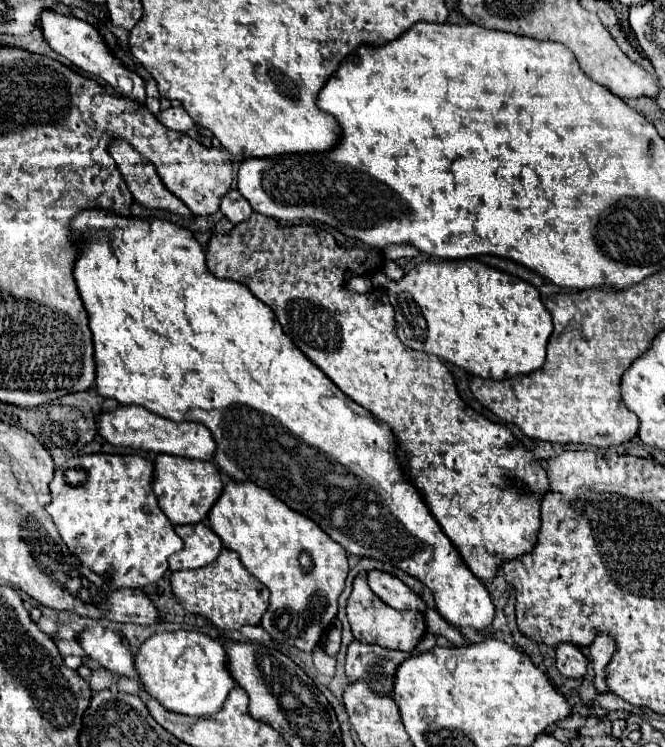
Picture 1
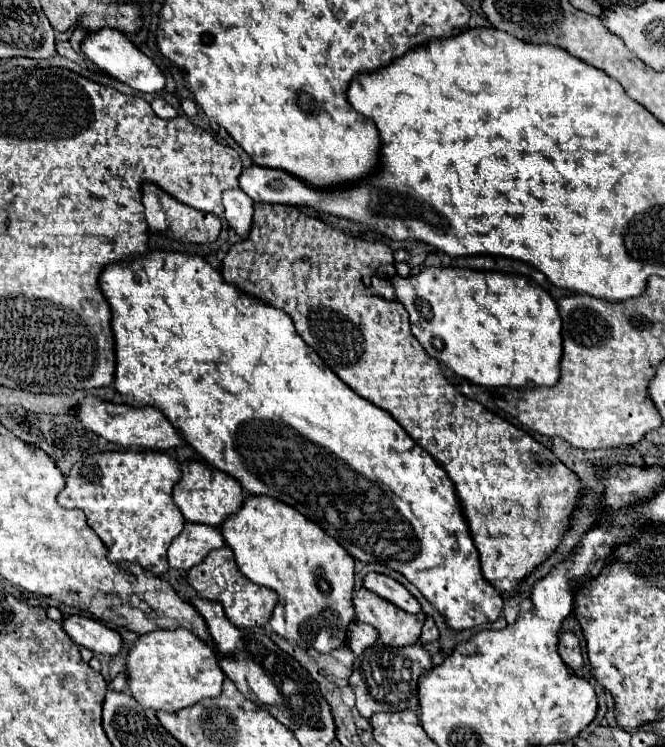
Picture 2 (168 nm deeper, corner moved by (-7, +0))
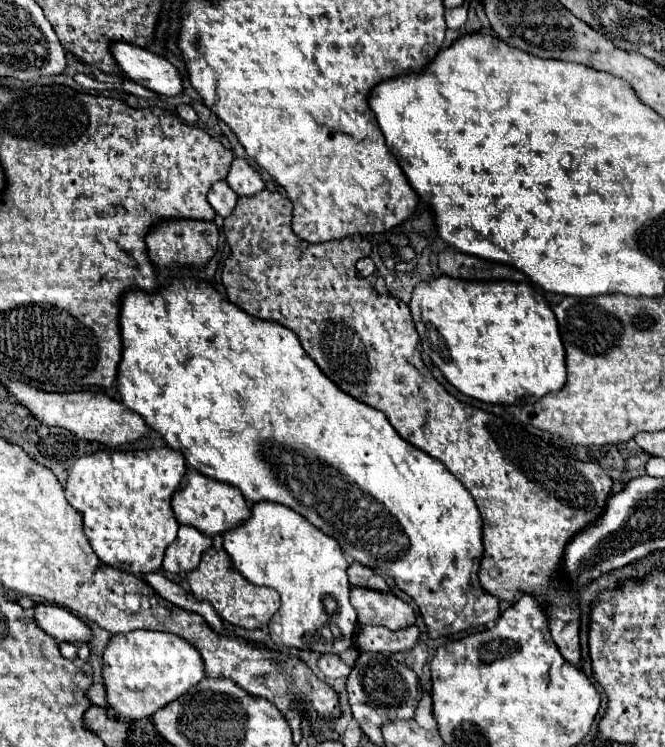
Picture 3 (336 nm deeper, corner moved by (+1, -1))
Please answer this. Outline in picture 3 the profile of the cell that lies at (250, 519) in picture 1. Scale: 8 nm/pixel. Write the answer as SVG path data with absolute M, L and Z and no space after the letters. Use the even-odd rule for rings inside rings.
M261 502L253 506L249 520L223 534L223 548L233 560L233 566L251 584L267 586L281 594L281 610L269 622L269 634L277 646L311 650L319 654L323 652L341 654L353 646L353 636L357 630L357 612L349 602L347 560L333 536L325 536L325 532L317 532L313 524L305 522L301 516L297 516L297 512L285 508L283 504ZM329 602L333 602L335 608L327 610Z

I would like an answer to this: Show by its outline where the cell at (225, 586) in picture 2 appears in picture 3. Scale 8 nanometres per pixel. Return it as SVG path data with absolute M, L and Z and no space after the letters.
M209 548L203 552L199 566L187 574L187 582L191 586L191 592L197 596L197 600L207 600L213 604L213 608L219 612L219 616L231 624L243 626L243 628L263 628L269 624L277 608L281 606L281 600L273 588L255 586L249 580L241 576L241 572L231 566L227 552L223 548Z

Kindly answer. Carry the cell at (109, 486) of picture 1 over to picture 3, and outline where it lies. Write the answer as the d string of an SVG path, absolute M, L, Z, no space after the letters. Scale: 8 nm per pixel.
M167 446L147 450L99 450L89 456L81 456L73 464L65 484L65 496L67 502L83 514L85 534L95 554L109 566L141 576L161 568L165 548L177 538L179 522L171 510L171 496L179 488L185 472L187 462L183 454Z

